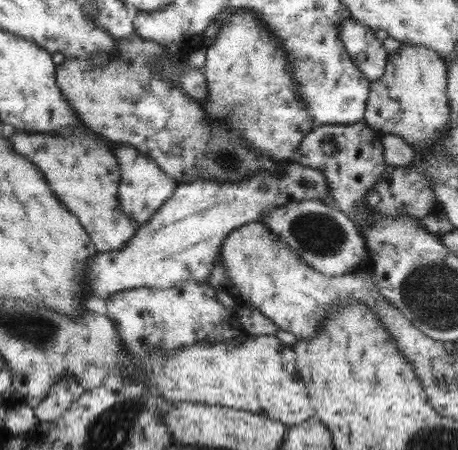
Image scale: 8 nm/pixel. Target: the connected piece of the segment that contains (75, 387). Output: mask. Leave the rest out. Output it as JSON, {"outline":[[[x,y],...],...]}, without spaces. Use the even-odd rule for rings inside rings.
{"outline":[[[69,376],[59,378],[46,396],[32,408],[39,422],[57,419],[83,392],[82,387]]]}

